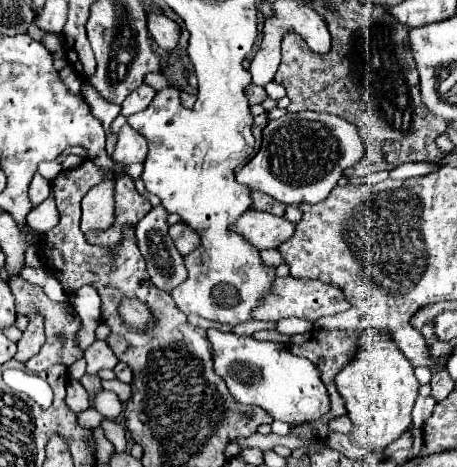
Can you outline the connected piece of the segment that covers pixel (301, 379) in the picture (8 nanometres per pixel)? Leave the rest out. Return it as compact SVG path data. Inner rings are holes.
M208 330L214 354L214 372L226 382L230 396L242 406L258 406L274 420L290 426L318 420L330 412L330 398L320 370L306 358L296 356L280 342L260 342L250 336Z

